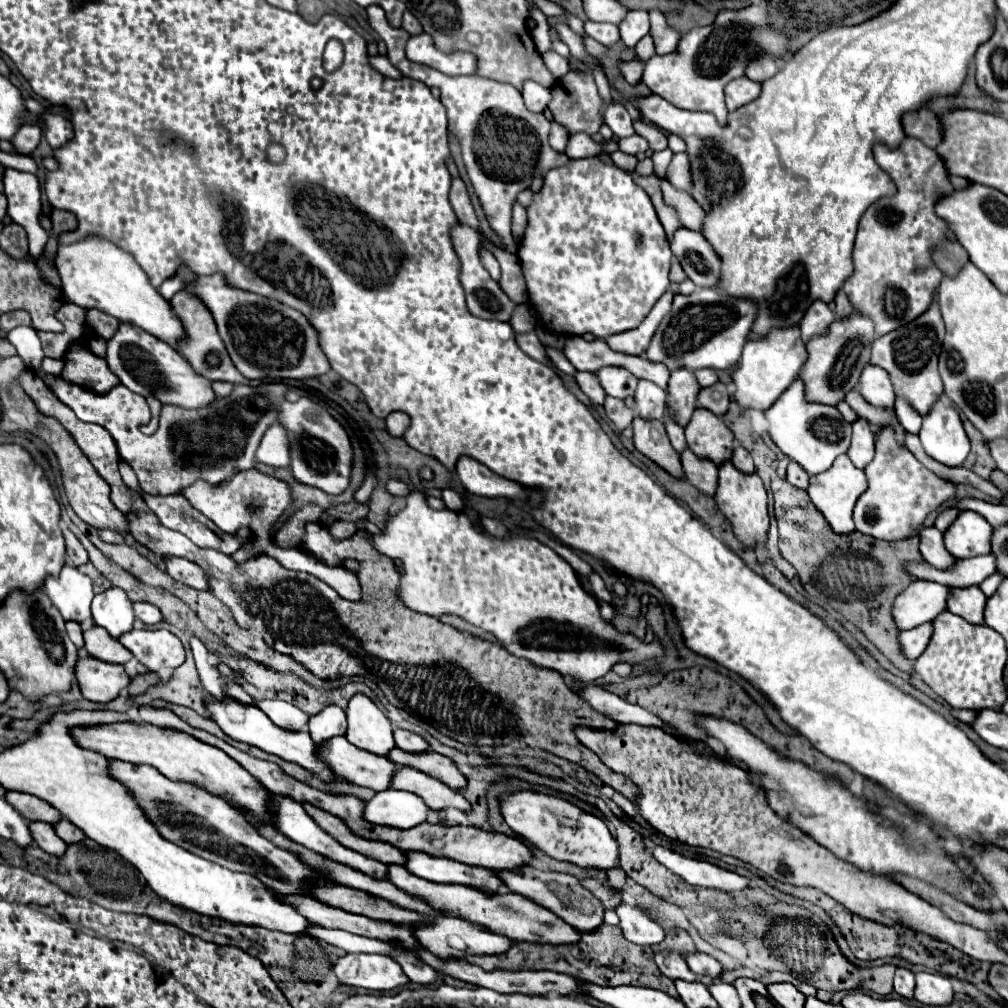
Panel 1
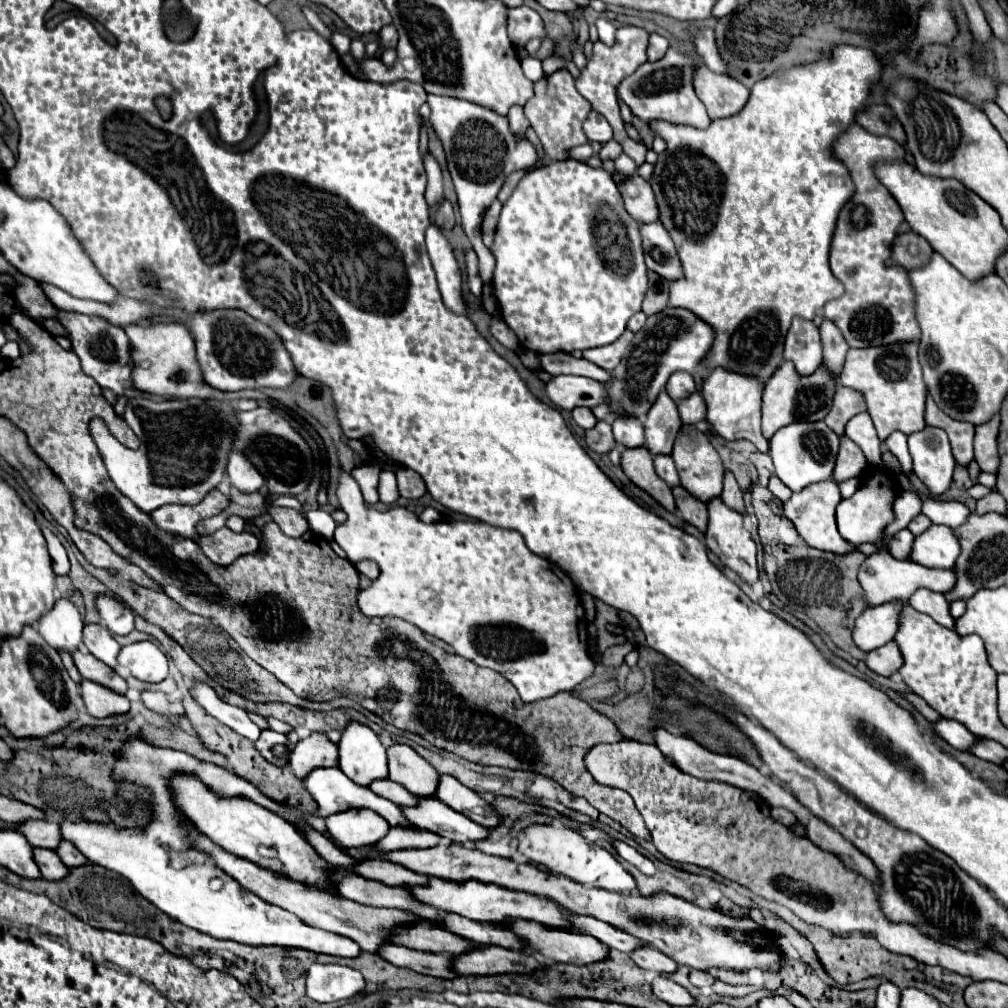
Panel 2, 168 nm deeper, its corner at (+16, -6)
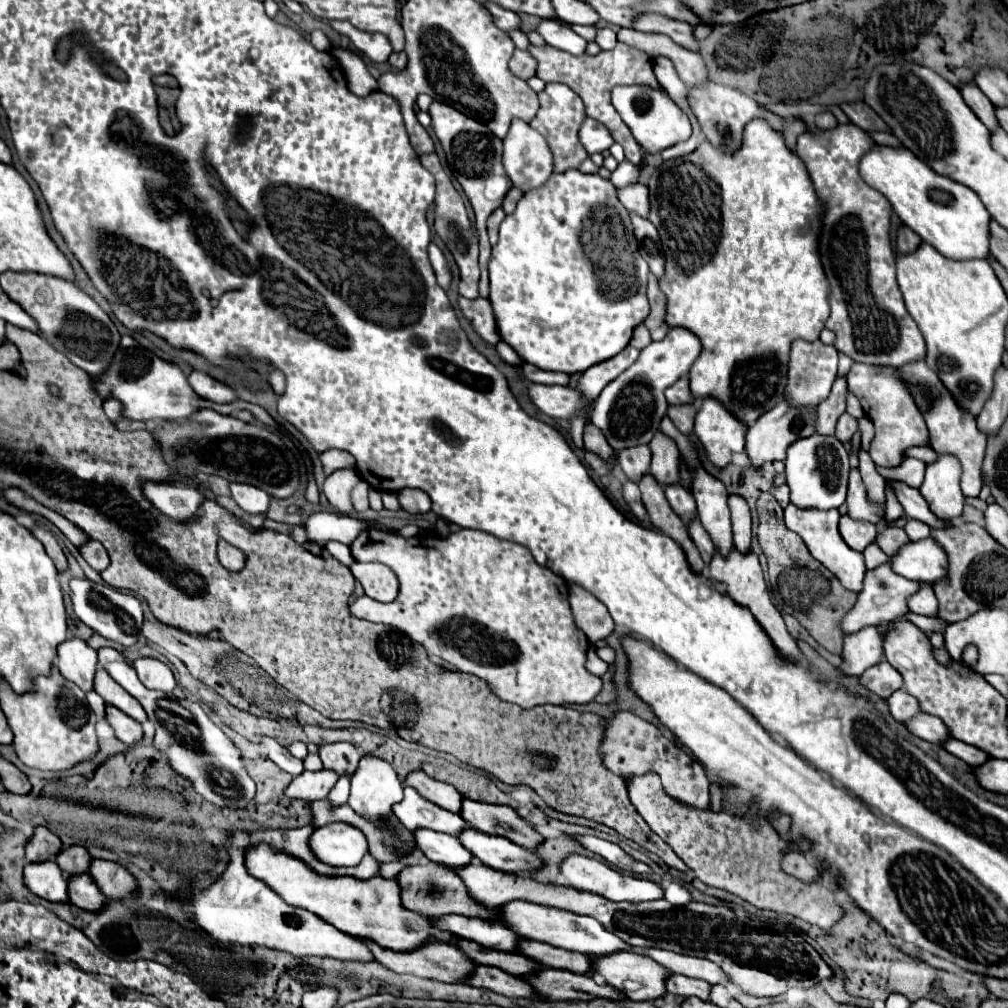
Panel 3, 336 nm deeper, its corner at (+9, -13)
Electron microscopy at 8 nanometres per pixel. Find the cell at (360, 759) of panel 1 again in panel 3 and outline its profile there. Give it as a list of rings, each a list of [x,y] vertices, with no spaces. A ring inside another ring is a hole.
[[[405,787],[405,799],[395,805],[397,819],[411,831],[433,829],[449,835],[461,833],[467,823],[457,813],[447,813],[431,801],[423,799],[413,787]]]

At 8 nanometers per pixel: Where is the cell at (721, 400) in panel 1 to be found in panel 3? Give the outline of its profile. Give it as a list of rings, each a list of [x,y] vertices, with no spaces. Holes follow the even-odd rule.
[[[673,405],[669,407],[667,415],[671,417],[671,421],[675,423],[675,427],[685,433],[685,435],[691,435],[693,433],[693,421],[695,421],[695,405]]]

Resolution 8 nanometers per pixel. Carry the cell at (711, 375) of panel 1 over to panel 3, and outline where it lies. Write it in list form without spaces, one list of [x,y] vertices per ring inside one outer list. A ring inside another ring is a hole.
[[[681,377],[677,383],[665,389],[665,397],[669,405],[683,405],[683,403],[693,403],[693,395],[689,389],[689,377]]]

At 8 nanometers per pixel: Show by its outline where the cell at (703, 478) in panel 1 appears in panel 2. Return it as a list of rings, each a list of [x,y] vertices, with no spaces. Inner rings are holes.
[[[674,486],[672,488],[672,494],[676,498],[676,508],[680,512],[680,516],[700,528],[702,532],[706,530],[706,524],[708,524],[708,512],[706,512],[706,504],[702,500],[698,500],[696,496],[692,496],[684,486]]]

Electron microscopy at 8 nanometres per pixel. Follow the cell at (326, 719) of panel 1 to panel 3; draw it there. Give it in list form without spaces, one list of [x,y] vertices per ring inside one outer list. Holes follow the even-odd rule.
[[[323,769],[323,771],[303,771],[299,777],[295,777],[289,787],[283,791],[291,799],[301,799],[301,801],[319,801],[325,799],[331,791],[331,787],[337,783],[339,777],[335,773]]]

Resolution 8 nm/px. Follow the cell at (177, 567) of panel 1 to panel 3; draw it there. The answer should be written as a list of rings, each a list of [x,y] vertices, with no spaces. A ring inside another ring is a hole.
[[[89,539],[87,545],[83,545],[81,555],[83,555],[83,559],[85,559],[95,571],[99,571],[99,573],[109,567],[109,555],[107,555],[105,547],[103,547],[99,541]]]

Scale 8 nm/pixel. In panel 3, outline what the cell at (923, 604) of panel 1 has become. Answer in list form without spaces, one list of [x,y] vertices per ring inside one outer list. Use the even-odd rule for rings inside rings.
[[[877,627],[847,635],[843,645],[843,661],[847,667],[841,669],[841,673],[849,677],[859,677],[865,669],[883,661],[883,637]]]

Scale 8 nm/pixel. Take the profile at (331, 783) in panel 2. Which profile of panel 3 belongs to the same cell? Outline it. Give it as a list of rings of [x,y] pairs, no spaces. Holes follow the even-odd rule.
[[[417,829],[415,837],[419,837],[419,847],[423,853],[445,867],[459,869],[467,867],[473,861],[473,853],[467,851],[457,837],[451,837],[447,833],[435,833],[429,829]]]

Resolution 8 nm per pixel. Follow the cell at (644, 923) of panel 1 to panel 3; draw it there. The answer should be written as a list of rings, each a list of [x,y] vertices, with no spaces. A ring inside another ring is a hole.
[[[673,973],[671,981],[667,981],[667,991],[673,995],[679,995],[683,999],[697,997],[701,1001],[709,1001],[711,985],[707,985],[705,981],[699,981],[699,979],[691,979],[691,977],[683,977],[683,975]]]

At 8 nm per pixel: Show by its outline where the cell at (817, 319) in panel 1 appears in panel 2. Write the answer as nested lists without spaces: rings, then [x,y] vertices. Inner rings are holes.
[[[794,318],[784,344],[784,360],[792,360],[798,374],[812,374],[822,362],[822,344],[812,320]]]

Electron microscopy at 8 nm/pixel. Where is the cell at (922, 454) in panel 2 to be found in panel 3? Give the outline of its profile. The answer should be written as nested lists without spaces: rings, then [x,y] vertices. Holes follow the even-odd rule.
[[[939,455],[939,459],[927,465],[921,495],[925,497],[931,513],[947,523],[953,523],[963,515],[965,497],[959,487],[959,461],[951,455]]]

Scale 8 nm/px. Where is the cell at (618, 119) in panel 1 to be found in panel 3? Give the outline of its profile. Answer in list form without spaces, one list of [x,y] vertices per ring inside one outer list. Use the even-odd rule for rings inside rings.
[[[585,119],[581,125],[579,143],[585,147],[587,155],[603,153],[605,149],[609,149],[613,145],[607,129],[603,129],[603,125],[599,125],[599,121],[591,121],[591,119]]]

